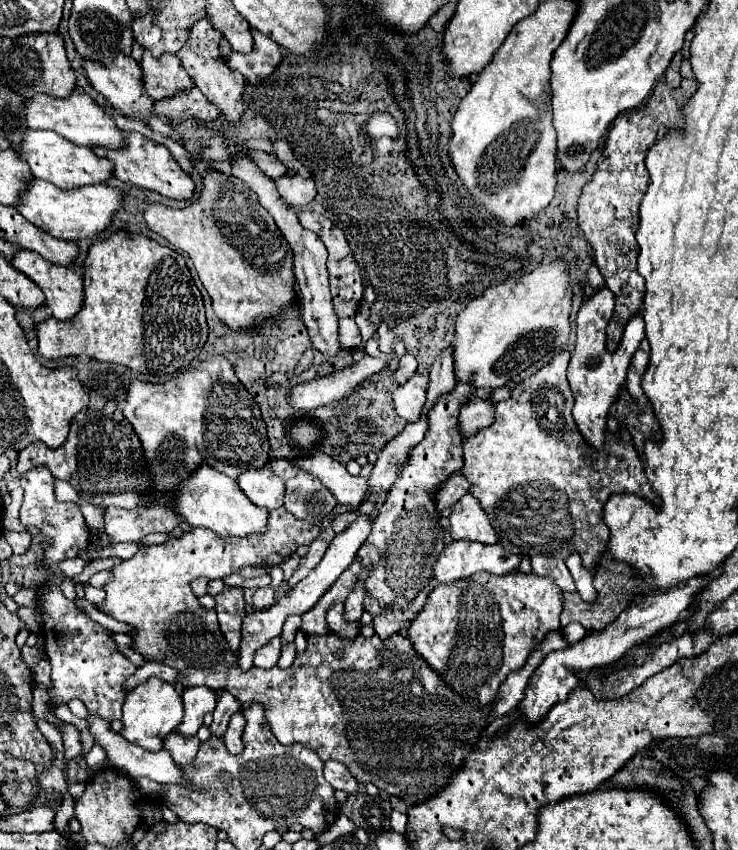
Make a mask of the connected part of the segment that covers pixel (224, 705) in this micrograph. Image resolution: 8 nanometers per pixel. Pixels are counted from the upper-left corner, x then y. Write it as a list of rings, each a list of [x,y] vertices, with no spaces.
[[[222,692],[220,698],[218,698],[218,704],[216,704],[214,712],[212,712],[214,722],[210,724],[210,732],[214,736],[224,736],[232,714],[236,714],[238,710],[240,710],[240,702],[234,700],[234,696],[230,692]]]

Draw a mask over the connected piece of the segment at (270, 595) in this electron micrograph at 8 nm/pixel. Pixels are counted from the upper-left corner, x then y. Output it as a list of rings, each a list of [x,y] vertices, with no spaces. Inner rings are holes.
[[[270,586],[266,588],[256,588],[254,594],[252,594],[252,604],[258,608],[258,610],[264,610],[264,608],[270,608],[274,604],[274,590]]]

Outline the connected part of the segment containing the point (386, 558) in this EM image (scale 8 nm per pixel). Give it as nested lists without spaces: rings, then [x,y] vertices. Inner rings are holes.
[[[456,382],[448,396],[440,396],[432,412],[428,412],[428,432],[424,440],[412,450],[408,464],[404,466],[400,478],[388,494],[388,500],[380,508],[372,532],[358,550],[362,560],[362,572],[358,580],[364,580],[366,590],[380,606],[390,604],[394,598],[414,600],[422,590],[424,582],[432,578],[432,566],[436,556],[444,550],[444,530],[438,522],[438,512],[432,494],[436,488],[452,476],[464,464],[462,454],[462,434],[458,426],[460,408],[474,396],[474,386],[470,382]],[[374,564],[374,570],[368,566]]]

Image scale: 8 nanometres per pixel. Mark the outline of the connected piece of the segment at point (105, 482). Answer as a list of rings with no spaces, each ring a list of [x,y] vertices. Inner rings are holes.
[[[108,402],[102,410],[88,408],[80,412],[72,422],[66,444],[60,448],[50,450],[40,442],[26,446],[18,454],[16,472],[22,476],[34,466],[46,466],[54,478],[70,482],[84,500],[98,508],[136,508],[142,502],[140,492],[146,492],[150,484],[150,476],[144,468],[144,454],[140,452],[140,440],[114,402]]]

